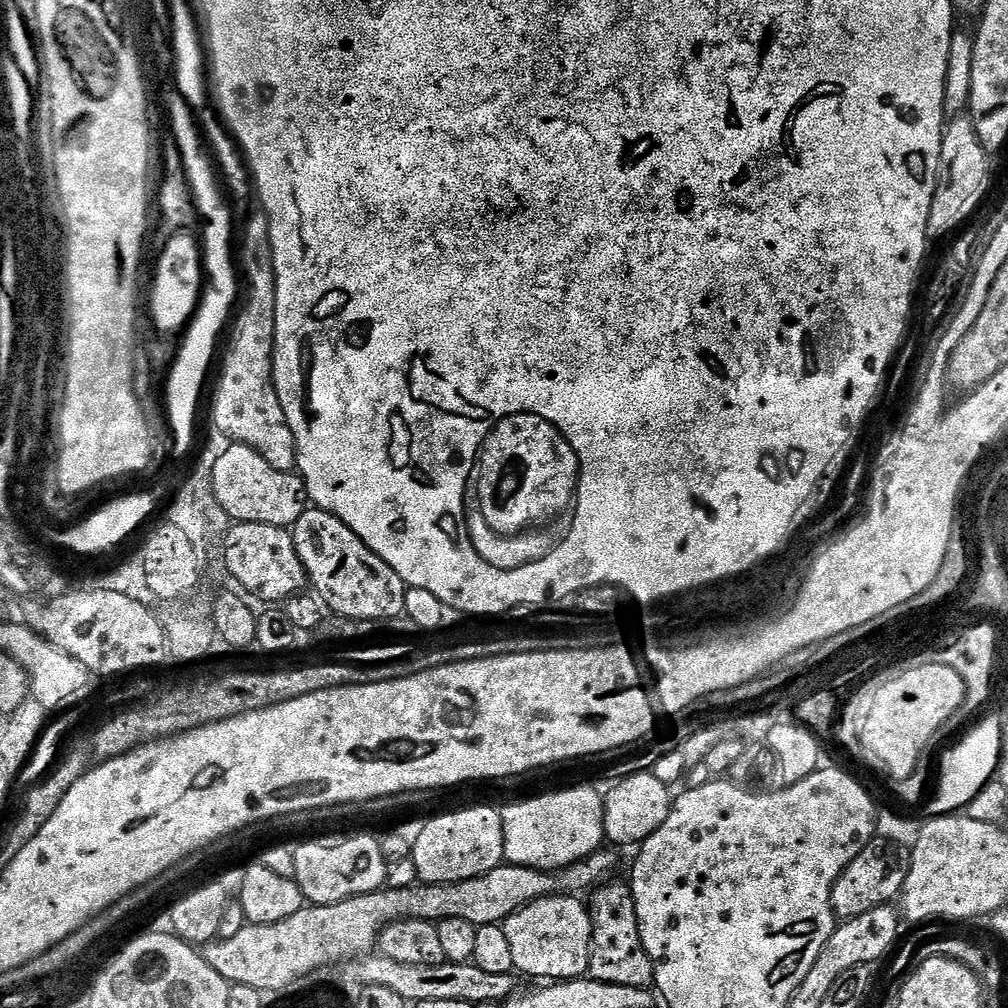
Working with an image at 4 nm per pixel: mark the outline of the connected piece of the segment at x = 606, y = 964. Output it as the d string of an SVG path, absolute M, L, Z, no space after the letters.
M609 882L591 893L586 907L592 919L592 941L587 975L593 980L614 986L648 988L653 983L652 960L640 941L638 914L632 889L627 883Z

